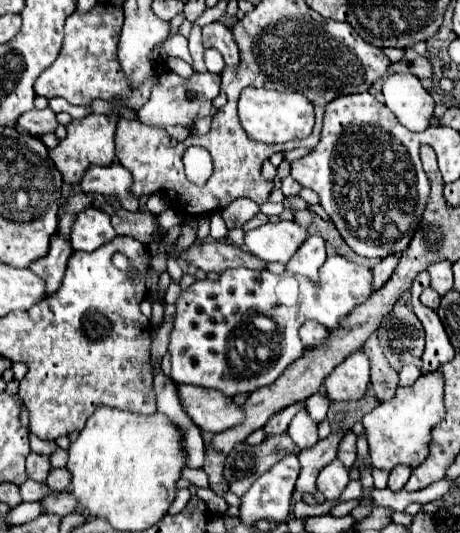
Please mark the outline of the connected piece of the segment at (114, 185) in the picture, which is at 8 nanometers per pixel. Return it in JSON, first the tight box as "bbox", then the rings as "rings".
{"bbox":[80,164,138,212],"rings":[[[92,164],[84,172],[84,178],[80,182],[84,192],[98,192],[102,196],[118,196],[120,204],[132,212],[138,210],[138,200],[128,194],[128,188],[132,184],[132,176],[124,166],[120,164],[108,164],[108,166],[98,166]]]}

